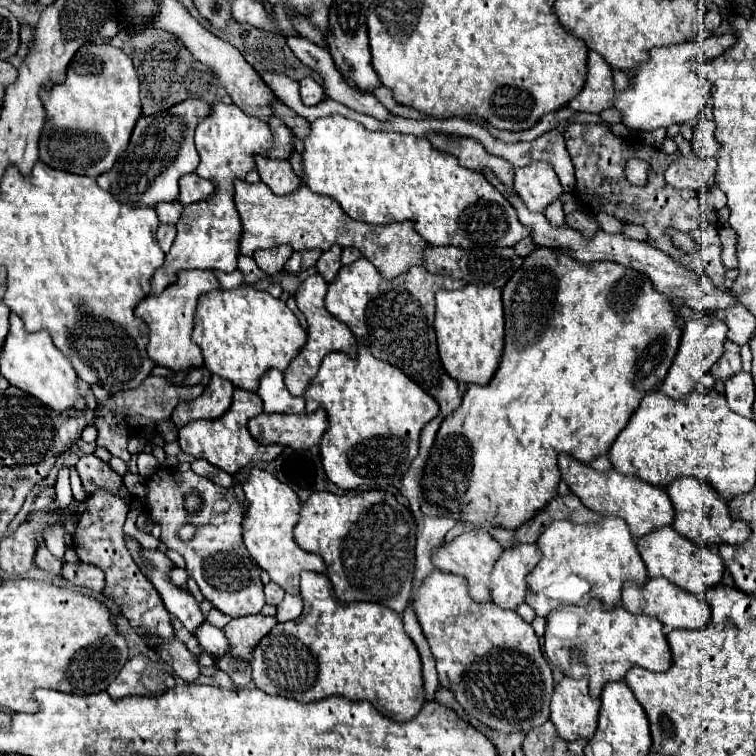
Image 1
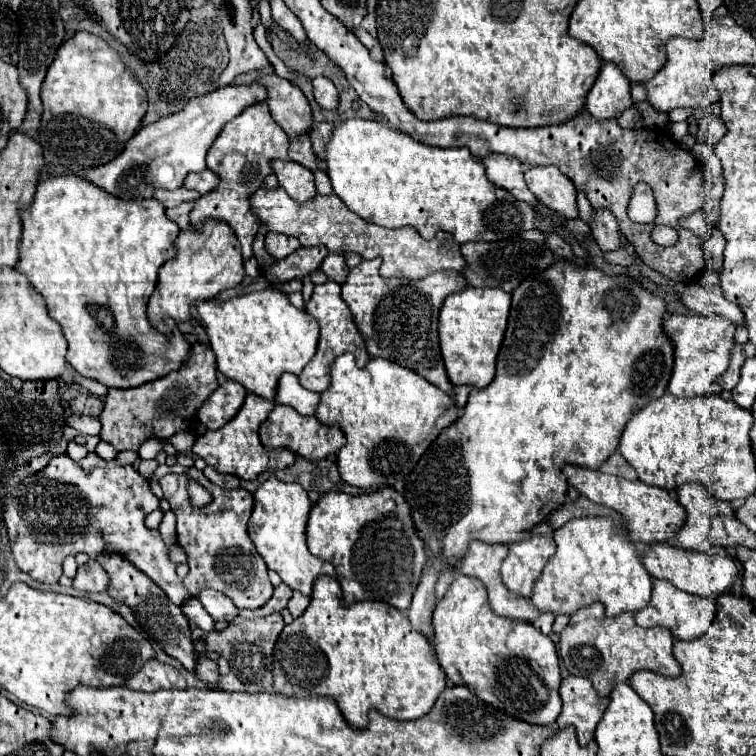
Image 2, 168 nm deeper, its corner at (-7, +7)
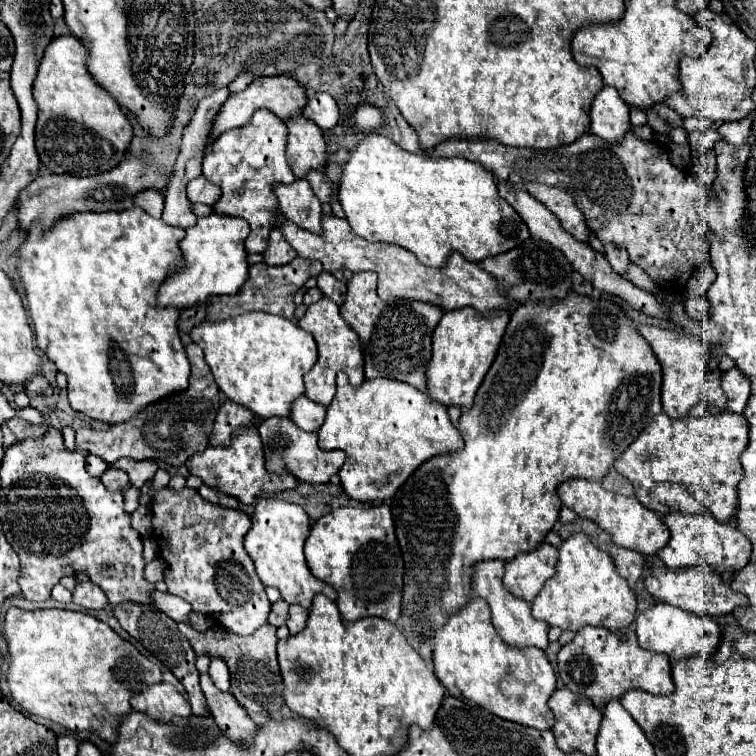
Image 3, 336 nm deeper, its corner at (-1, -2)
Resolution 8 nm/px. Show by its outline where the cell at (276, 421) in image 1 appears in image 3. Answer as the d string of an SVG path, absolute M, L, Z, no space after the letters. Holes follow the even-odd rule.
M270 417L262 419L258 425L262 447L264 447L264 457L266 457L266 469L272 473L282 473L290 471L296 479L306 481L306 483L328 483L332 475L340 471L344 465L346 453L342 450L324 451L316 443L316 433L302 431L296 427L288 417Z

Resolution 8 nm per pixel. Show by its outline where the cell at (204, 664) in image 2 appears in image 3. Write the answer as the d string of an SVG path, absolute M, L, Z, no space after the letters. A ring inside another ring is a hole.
M200 675L200 685L206 697L206 705L210 715L214 717L216 725L234 741L248 741L252 733L256 733L256 723L246 715L246 711L238 705L238 701L212 683L210 675Z

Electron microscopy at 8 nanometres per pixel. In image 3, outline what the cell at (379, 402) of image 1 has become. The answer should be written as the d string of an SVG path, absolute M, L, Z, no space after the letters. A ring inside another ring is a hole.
M338 373L338 391L326 409L326 419L318 429L320 449L342 449L346 463L340 469L340 483L356 501L384 501L430 457L464 447L448 411L430 395L396 379L364 379L360 387L348 383L346 373Z

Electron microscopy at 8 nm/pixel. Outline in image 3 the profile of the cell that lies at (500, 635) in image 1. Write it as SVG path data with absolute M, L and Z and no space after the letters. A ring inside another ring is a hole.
M472 597L456 613L450 613L432 643L434 675L450 695L462 695L482 709L526 727L550 729L554 725L554 715L546 701L556 689L556 675L546 653L538 647L506 645L492 627L490 607L482 597Z

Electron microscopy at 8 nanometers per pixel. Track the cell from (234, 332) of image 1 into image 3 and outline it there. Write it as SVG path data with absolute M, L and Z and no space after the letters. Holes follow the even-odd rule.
M250 311L216 323L204 321L192 327L190 337L202 347L220 391L224 391L228 399L248 407L258 419L274 415L286 417L292 401L304 393L304 373L308 373L318 359L316 341L310 333L290 319L264 311Z

